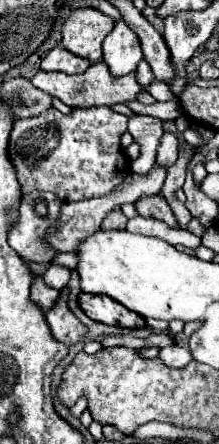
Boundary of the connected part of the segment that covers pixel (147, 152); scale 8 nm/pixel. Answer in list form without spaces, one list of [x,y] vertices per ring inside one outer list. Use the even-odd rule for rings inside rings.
[[[137,114],[129,118],[129,132],[135,138],[135,142],[141,146],[141,154],[137,160],[131,162],[131,170],[135,174],[147,174],[149,168],[155,164],[157,148],[161,144],[161,136],[165,134],[163,120],[155,116]]]

